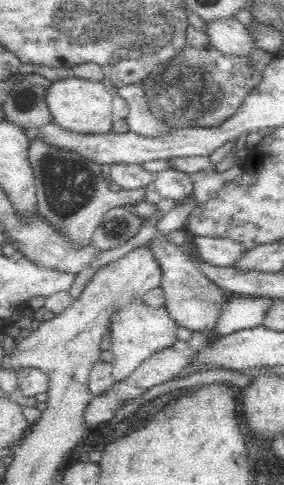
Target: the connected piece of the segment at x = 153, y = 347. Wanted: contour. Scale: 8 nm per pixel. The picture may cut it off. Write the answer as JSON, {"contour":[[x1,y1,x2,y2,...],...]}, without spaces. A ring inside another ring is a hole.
{"contour":[[136,298,128,304,114,308,106,320,106,333,110,336,109,350,113,354,113,379,120,381,128,378,142,360,158,352,160,348,170,346,177,338,176,328,177,322,169,315,165,305,154,307,146,304,141,298]]}

